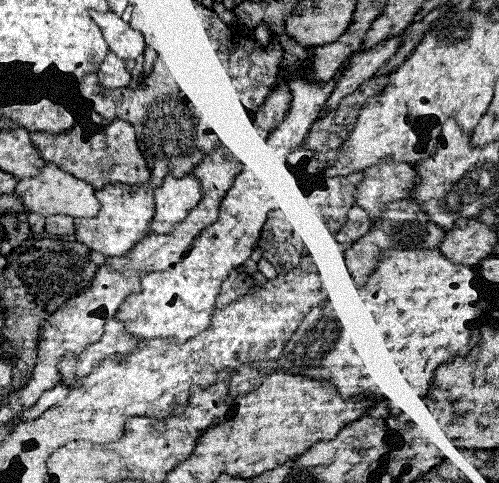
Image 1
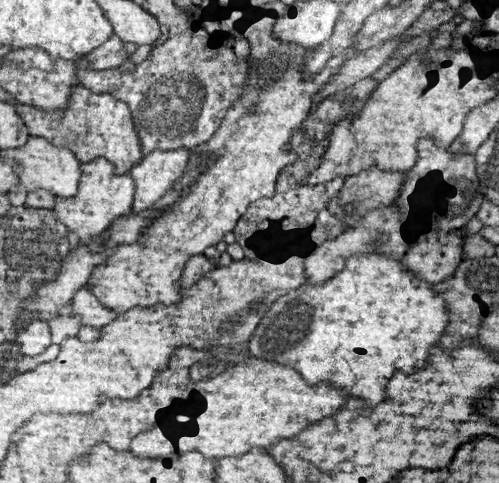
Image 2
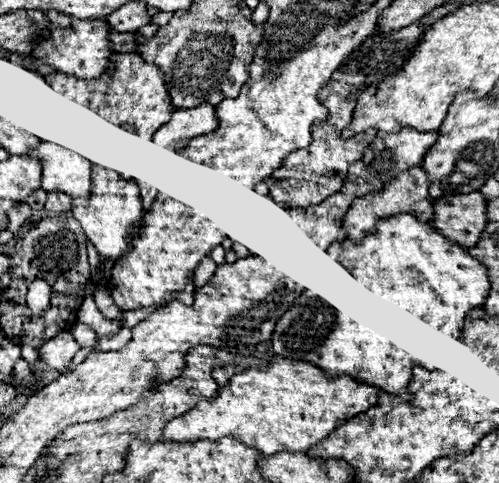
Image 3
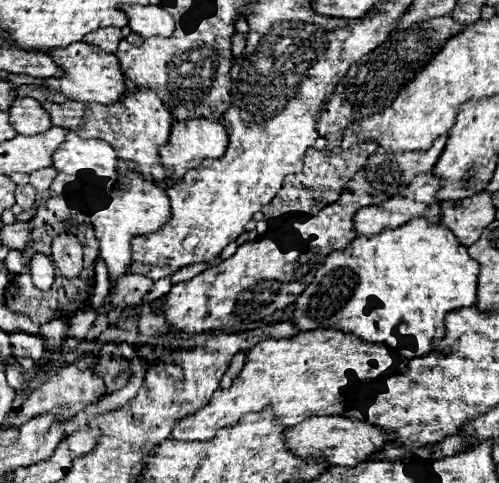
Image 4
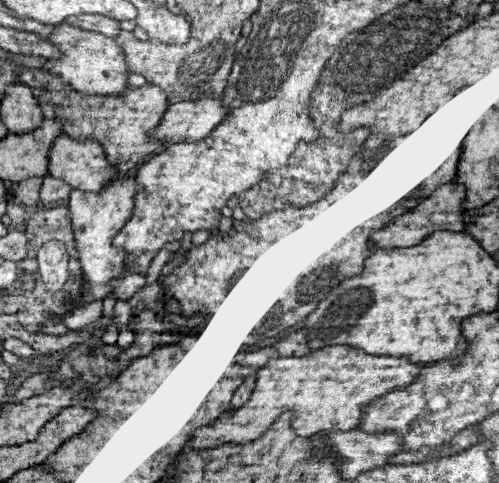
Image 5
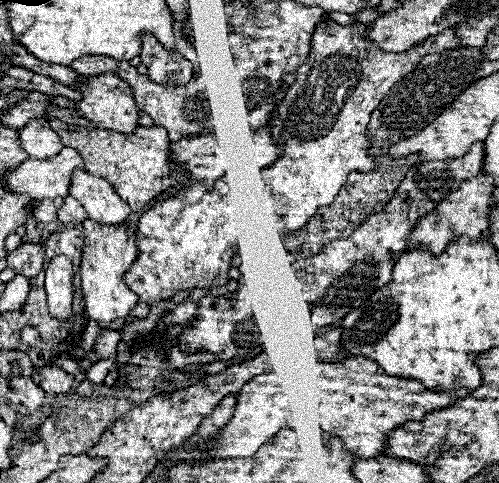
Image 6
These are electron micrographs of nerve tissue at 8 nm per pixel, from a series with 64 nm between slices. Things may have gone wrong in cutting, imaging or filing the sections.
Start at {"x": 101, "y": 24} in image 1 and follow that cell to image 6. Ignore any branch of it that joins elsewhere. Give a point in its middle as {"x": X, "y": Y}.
{"x": 167, "y": 68}

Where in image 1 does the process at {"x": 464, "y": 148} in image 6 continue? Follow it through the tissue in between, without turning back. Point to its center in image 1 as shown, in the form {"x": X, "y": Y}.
{"x": 457, "y": 65}

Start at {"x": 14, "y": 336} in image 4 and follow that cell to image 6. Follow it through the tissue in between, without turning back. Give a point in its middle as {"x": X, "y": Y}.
{"x": 30, "y": 395}

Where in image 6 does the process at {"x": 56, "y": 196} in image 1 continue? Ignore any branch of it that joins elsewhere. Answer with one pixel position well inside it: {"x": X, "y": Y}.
{"x": 102, "y": 202}

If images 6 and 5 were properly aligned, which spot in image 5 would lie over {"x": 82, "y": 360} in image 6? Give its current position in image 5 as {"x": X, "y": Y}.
{"x": 79, "y": 324}

